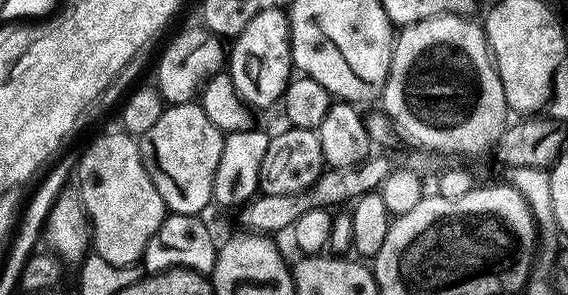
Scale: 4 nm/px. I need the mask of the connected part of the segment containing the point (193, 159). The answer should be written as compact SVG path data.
M196 102L168 104L158 122L139 137L142 162L169 213L200 216L203 208L213 203L214 174L222 158L224 137Z

